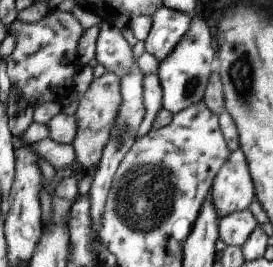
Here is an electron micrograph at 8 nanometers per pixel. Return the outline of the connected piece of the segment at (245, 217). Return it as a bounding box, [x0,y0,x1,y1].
[217,209,255,246]

